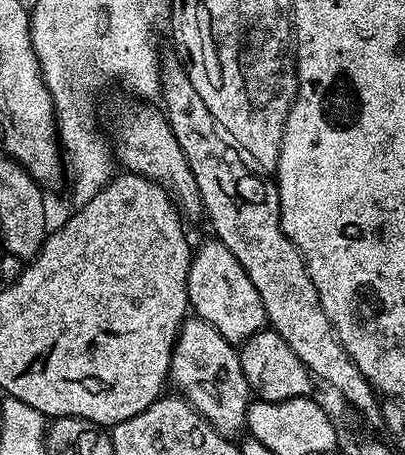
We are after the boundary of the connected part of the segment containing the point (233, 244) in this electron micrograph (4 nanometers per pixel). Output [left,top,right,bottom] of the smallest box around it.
[159,55,381,425]

